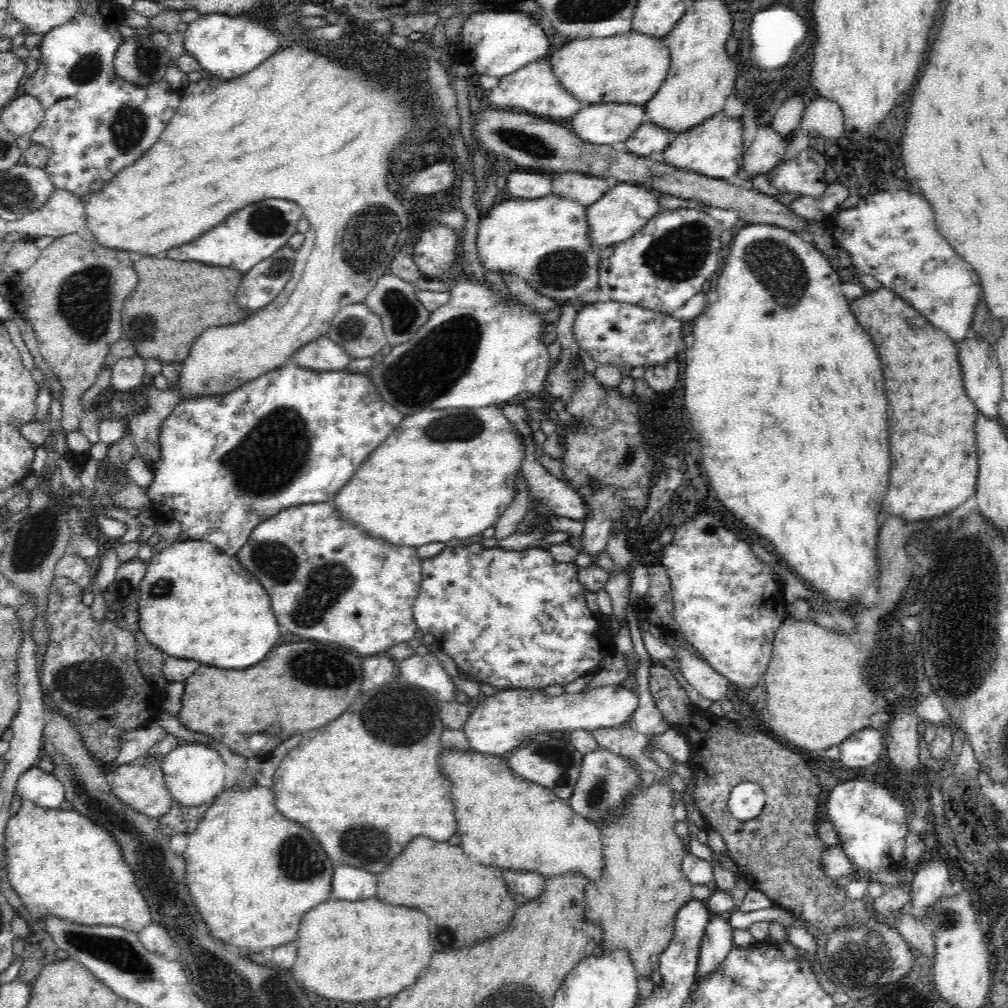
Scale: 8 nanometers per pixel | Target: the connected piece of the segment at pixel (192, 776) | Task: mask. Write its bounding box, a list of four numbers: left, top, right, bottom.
[161,744,226,806]

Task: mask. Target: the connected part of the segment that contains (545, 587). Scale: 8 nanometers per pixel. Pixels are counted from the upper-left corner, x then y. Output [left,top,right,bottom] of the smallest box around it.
[413,543,614,690]

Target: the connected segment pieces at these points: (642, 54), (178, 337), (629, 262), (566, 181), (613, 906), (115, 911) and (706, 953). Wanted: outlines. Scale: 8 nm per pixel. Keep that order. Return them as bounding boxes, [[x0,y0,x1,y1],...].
[[548,30,670,107],[122,256,250,367],[598,209,723,313],[551,172,613,206],[585,782,693,977],[1,800,151,933],[695,915,734,982]]

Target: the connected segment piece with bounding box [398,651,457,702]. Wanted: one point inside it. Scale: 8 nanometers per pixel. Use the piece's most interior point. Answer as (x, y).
(424, 669)

